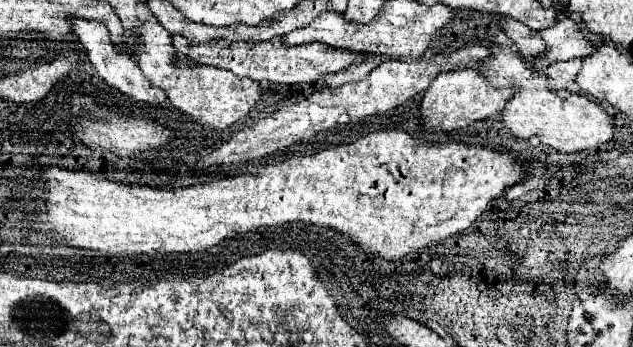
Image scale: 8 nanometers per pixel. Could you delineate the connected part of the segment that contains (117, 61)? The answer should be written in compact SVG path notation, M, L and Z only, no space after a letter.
M73 20L73 28L75 28L75 34L79 36L79 42L85 46L87 50L87 56L91 60L91 64L95 66L95 70L99 72L101 80L105 84L109 84L111 88L119 90L121 94L137 100L137 102L147 102L147 104L161 104L167 100L165 92L159 90L159 88L153 88L149 84L149 80L143 76L141 68L137 68L137 62L129 56L129 54L123 54L123 52L117 52L111 44L111 38L107 28L101 24L101 22L93 22L93 20Z

